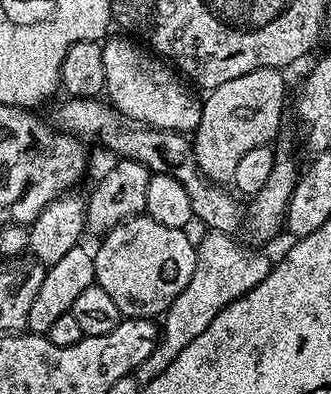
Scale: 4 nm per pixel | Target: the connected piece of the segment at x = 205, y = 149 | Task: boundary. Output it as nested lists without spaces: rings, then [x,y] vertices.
[[[261,68],[209,89],[210,97],[201,101],[202,113],[192,133],[192,143],[196,162],[210,183],[229,185],[236,174],[236,165],[248,150],[273,145],[279,139],[282,106],[286,102],[286,80],[282,76],[285,75],[279,69]]]

